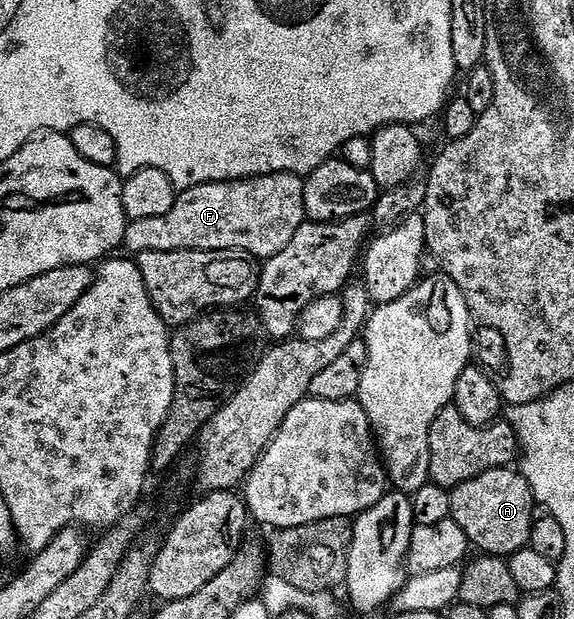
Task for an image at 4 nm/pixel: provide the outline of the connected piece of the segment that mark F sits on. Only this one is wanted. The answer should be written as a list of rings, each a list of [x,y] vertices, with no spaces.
[[[288,172],[275,176],[254,176],[251,180],[229,180],[224,184],[202,184],[196,188],[180,191],[175,197],[175,205],[163,217],[132,220],[127,225],[123,242],[131,254],[141,252],[226,252],[246,254],[248,257],[260,256],[265,262],[271,256],[281,254],[293,234],[305,223],[304,177]]]

